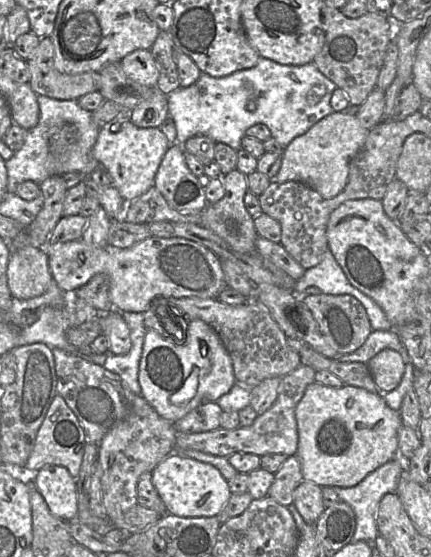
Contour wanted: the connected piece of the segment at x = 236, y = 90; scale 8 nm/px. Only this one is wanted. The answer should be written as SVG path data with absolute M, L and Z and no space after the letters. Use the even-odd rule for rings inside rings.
M260 57L252 68L219 78L201 73L193 85L179 87L168 95L169 117L175 124L178 144L204 135L238 151L242 148L241 141L247 129L264 124L285 149L294 138L303 135L333 112L330 100L336 88L336 84L321 73L313 62L300 66L282 65ZM249 101L256 103L253 112L247 110Z

